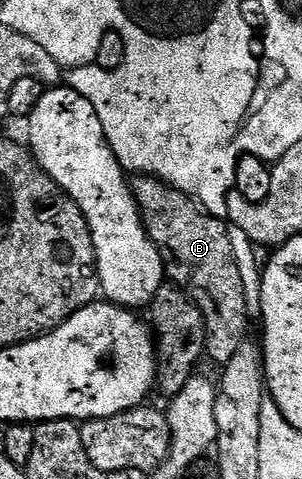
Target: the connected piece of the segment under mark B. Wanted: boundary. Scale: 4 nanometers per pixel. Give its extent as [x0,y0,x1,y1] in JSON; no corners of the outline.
[134,177,248,365]

